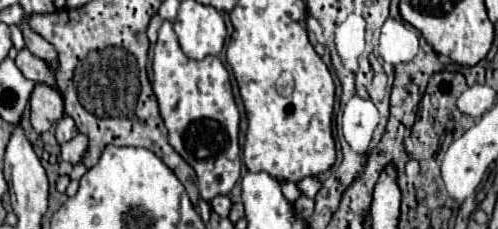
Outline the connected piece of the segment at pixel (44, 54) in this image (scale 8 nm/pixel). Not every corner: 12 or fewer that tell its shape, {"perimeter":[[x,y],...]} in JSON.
{"perimeter":[[20,23],[26,47],[56,67],[56,51],[40,35]]}

